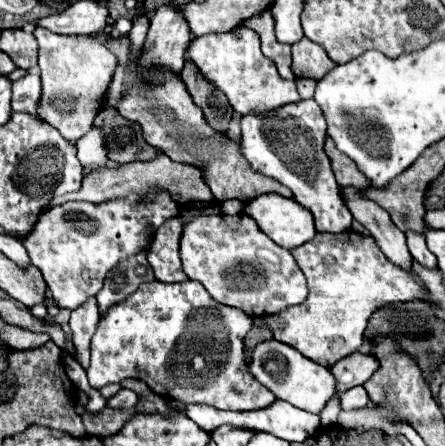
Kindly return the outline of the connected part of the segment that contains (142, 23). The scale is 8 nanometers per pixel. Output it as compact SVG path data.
M142 16L142 18L136 18L136 20L134 20L134 26L132 26L130 34L128 34L130 40L132 40L132 48L136 48L136 46L144 46L148 28L150 28L150 20L148 20L148 16Z

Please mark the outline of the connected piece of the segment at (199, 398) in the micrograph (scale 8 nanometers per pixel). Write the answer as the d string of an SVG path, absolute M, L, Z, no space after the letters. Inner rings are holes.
M186 280L180 284L164 284L164 282L148 282L148 284L140 284L140 288L130 294L126 300L114 304L108 308L108 312L100 318L96 334L92 338L92 358L90 358L90 366L88 366L88 380L92 388L102 388L104 384L110 382L122 382L124 378L138 378L144 380L156 394L166 396L168 400L180 402L180 404L208 404L214 406L218 410L234 410L234 412L246 412L246 410L258 410L258 408L266 408L268 404L272 404L276 400L276 396L272 392L268 392L268 388L260 386L258 380L248 372L248 364L244 360L244 336L248 334L248 330L252 328L252 318L246 316L240 308L232 308L232 306L224 306L216 300L212 300L212 296L208 296L206 288L196 280Z

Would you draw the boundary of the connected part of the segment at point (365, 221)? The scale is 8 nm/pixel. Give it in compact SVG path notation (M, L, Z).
M342 188L342 194L354 220L358 220L364 228L370 230L370 236L376 240L384 256L392 264L404 270L412 270L412 256L406 246L406 236L394 226L388 212L382 210L378 204L364 200L360 196L360 190L356 188Z

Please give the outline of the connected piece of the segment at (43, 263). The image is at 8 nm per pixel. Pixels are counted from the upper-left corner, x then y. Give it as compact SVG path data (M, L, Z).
M168 192L164 194L150 194L146 198L140 196L126 196L124 200L110 200L104 204L92 204L92 202L64 202L58 206L52 206L40 214L40 220L36 222L36 228L32 234L22 238L22 244L30 256L30 262L42 272L50 296L58 302L60 308L74 310L80 304L84 304L90 296L96 296L102 288L102 282L106 278L106 272L118 264L118 260L128 258L136 252L140 252L146 242L146 226L154 224L158 228L166 218L178 216L178 206L174 200L168 198Z

